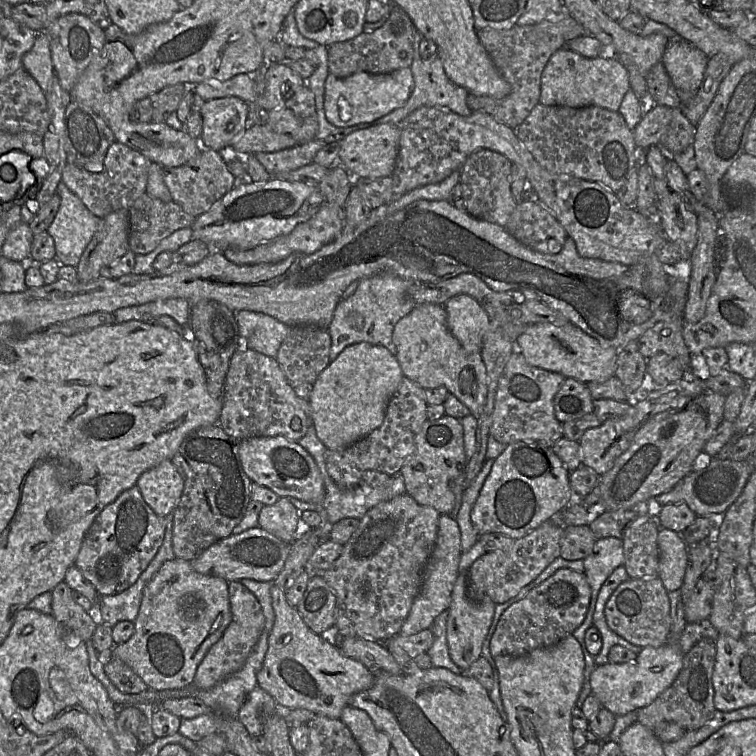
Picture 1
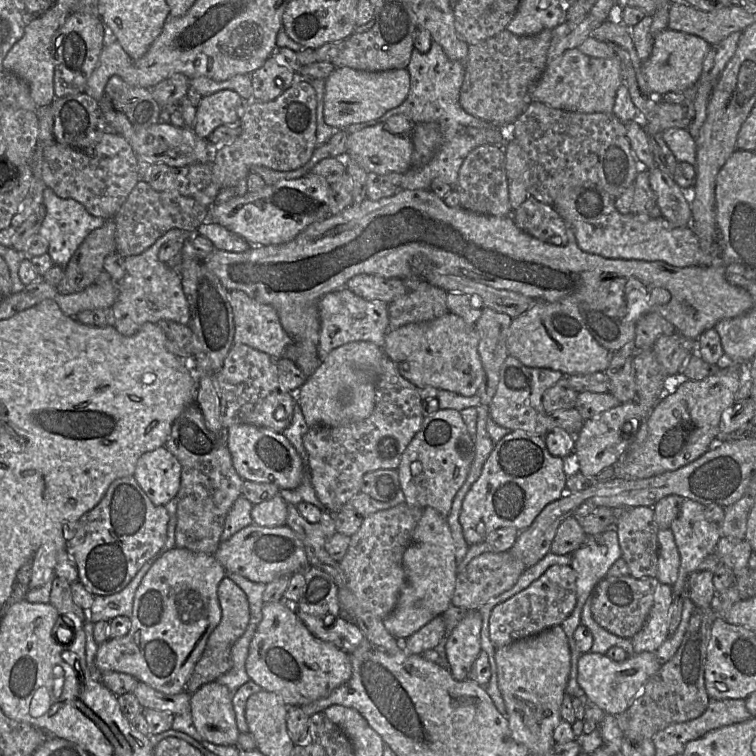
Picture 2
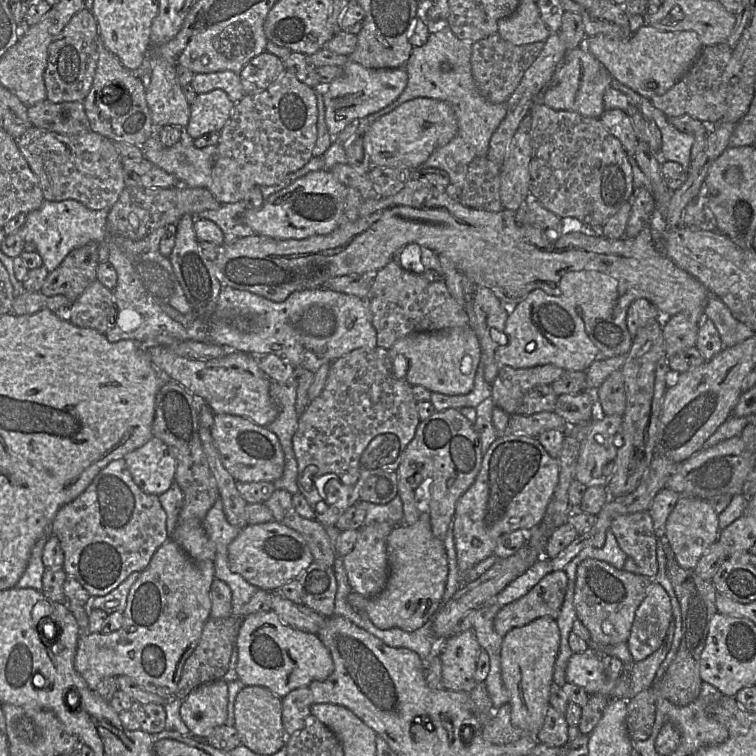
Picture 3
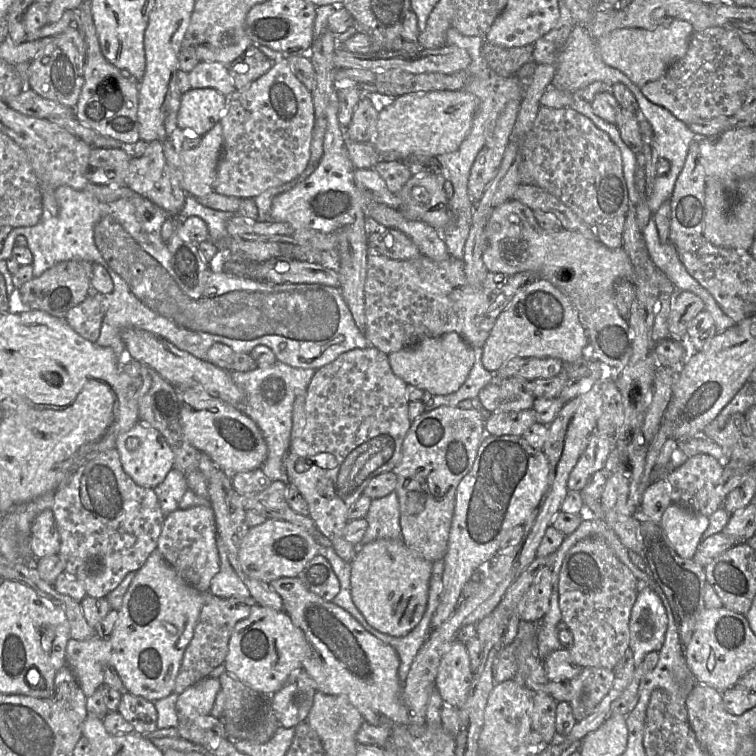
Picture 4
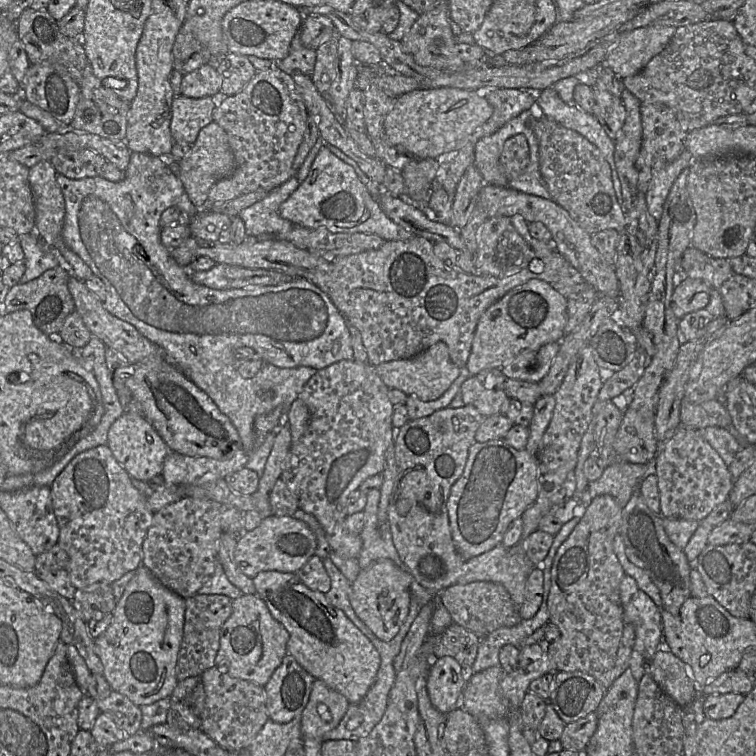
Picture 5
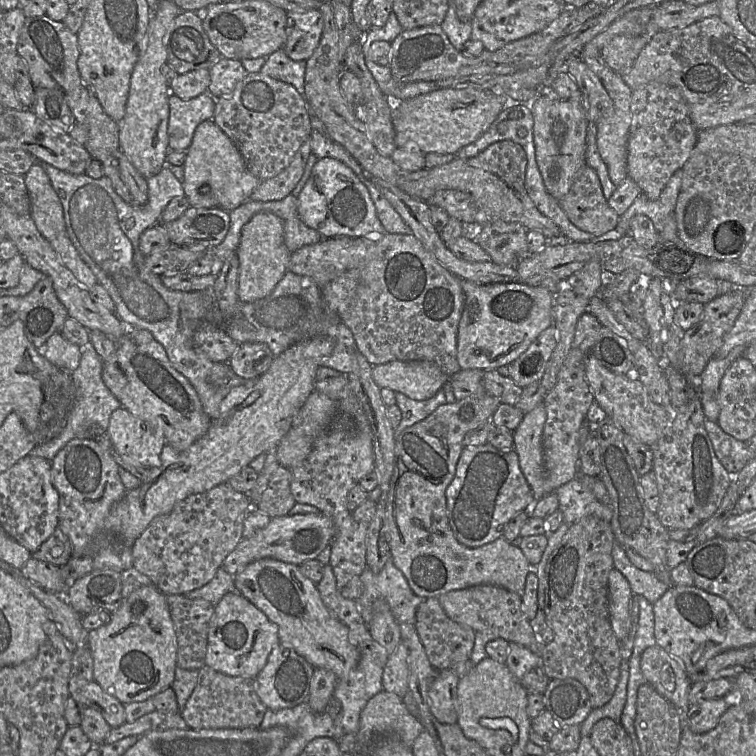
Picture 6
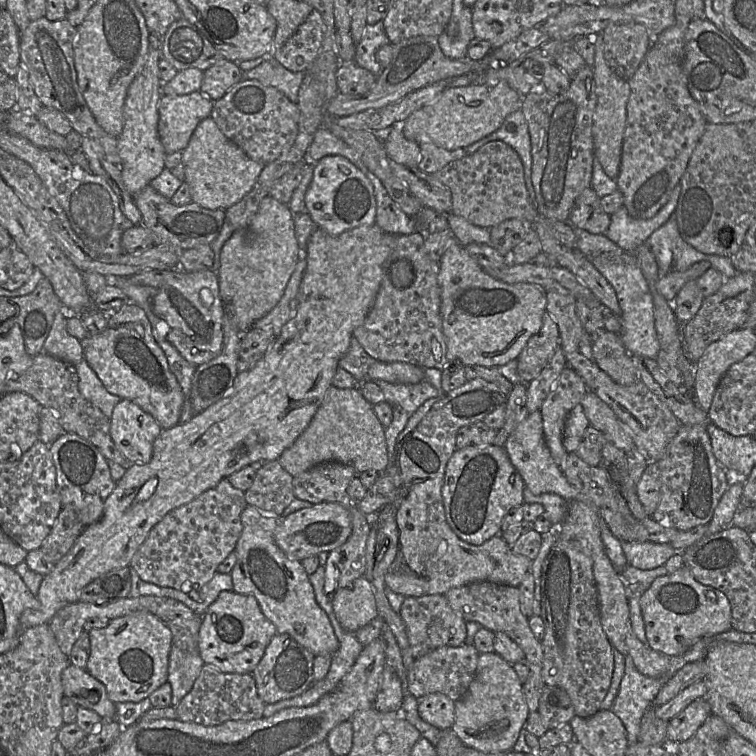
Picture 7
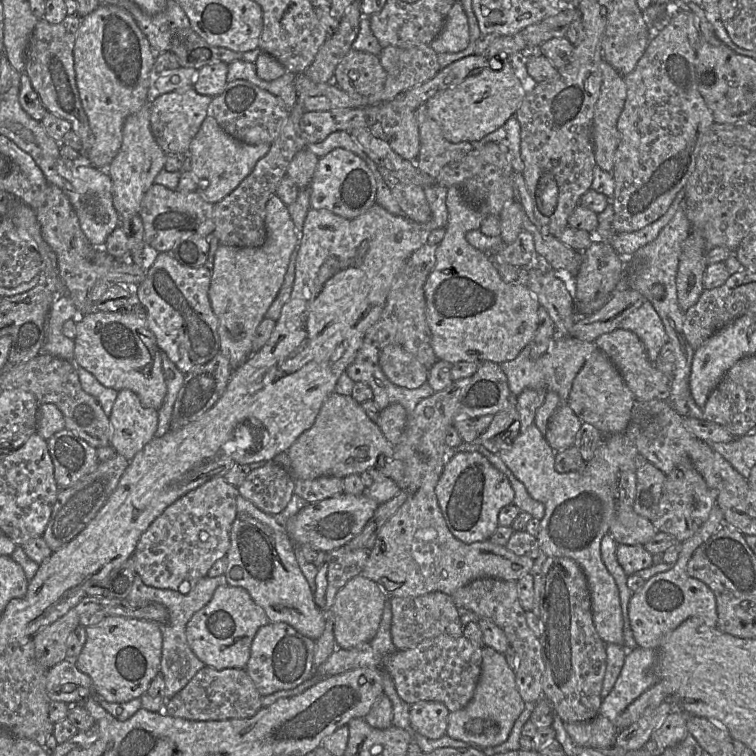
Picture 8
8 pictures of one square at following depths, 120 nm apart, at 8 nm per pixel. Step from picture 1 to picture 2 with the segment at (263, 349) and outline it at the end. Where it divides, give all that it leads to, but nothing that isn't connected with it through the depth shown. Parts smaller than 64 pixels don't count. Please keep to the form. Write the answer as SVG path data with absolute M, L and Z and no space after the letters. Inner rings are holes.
M232 290L228 293L235 324L234 344L247 345L268 354L272 359L284 358L286 348L293 342L283 329L276 310L266 304L261 304L245 292Z

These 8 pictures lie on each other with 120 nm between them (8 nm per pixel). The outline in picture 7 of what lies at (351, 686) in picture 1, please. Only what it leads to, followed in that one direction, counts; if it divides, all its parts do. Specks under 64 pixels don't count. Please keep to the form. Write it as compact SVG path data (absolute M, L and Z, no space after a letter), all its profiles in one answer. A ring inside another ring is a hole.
M222 591L202 616L199 653L205 664L222 672L252 674L276 633L276 626L265 617L254 596Z

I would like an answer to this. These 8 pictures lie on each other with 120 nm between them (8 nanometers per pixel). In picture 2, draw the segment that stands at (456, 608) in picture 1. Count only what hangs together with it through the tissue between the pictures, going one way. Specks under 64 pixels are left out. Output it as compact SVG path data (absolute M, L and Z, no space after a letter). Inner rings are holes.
M477 610L468 614L454 627L446 644L446 654L452 676L466 680L481 648L482 616Z

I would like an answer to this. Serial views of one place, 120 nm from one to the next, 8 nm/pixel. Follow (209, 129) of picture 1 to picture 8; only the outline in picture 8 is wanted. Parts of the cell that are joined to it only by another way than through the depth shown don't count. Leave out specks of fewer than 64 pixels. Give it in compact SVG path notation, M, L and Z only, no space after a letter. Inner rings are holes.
M181 88L171 93L150 97L150 128L166 155L186 154L191 141L199 131L204 119L210 116L213 97L201 95L194 88Z

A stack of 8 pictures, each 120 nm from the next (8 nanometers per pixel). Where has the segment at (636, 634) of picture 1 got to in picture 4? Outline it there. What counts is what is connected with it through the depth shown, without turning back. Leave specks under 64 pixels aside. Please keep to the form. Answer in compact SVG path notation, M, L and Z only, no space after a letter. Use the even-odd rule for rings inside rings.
M600 537L584 538L569 549L559 572L559 608L562 622L573 636L573 644L568 652L578 666L614 670L619 663L629 648L629 621L638 595L637 582L638 579Z

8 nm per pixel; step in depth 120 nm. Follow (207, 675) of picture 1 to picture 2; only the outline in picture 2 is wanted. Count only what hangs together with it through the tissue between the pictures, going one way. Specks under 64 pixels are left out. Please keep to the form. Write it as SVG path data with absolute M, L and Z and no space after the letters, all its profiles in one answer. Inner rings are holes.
M224 577L217 593L222 617L208 638L208 649L232 646L244 634L250 621L247 595L233 580Z

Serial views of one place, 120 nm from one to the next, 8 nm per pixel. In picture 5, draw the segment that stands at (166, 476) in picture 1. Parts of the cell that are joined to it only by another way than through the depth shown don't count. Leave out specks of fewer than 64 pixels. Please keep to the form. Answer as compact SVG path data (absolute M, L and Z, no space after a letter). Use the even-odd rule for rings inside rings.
M126 411L110 426L107 445L117 462L130 477L143 482L161 475L164 459L170 451L164 440L143 415Z

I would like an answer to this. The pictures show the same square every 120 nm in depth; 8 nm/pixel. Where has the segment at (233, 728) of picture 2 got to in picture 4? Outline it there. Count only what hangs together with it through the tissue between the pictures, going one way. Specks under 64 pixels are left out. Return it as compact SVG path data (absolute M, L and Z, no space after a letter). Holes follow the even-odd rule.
M210 676L184 690L178 695L176 702L178 721L179 718L193 719L200 715L211 714L220 689L219 679Z

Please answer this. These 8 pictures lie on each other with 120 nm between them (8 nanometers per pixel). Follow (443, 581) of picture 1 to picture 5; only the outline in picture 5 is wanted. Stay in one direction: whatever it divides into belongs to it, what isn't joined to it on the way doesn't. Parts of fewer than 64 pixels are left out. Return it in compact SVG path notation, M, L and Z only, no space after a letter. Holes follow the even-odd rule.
M380 559L360 570L355 581L350 584L352 607L378 639L389 642L399 633L410 610L410 586L413 581L405 567L399 567L389 559Z

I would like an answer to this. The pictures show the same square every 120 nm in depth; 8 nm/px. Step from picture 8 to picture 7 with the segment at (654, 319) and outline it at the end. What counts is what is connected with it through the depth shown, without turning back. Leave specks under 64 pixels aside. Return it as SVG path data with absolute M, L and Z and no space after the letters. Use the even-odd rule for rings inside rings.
M578 227L573 228L576 235L575 248L595 265L615 290L621 308L620 338L626 350L632 356L656 359L661 348L655 330L654 304L635 253L625 252L604 234L592 234Z

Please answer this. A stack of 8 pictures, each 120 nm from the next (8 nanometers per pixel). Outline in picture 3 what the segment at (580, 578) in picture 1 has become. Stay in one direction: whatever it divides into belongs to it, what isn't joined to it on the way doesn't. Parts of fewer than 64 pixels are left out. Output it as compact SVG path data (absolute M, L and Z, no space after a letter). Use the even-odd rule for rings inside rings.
M564 570L546 574L527 594L503 606L494 617L494 629L502 637L513 628L522 627L541 617L556 620L564 602L568 585L568 576Z

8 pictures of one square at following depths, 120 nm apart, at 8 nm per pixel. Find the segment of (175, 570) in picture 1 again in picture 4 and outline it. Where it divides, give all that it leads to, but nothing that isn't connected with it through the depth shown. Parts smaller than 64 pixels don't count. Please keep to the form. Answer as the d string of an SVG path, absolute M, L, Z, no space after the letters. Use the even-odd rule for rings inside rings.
M157 549L152 551L144 565L138 571L136 571L136 574L134 575L131 583L129 584L129 587L123 597L122 605L118 610L119 616L114 624L111 634L108 637L99 637L97 635L94 635L91 638L85 640L70 638L67 642L65 651L66 662L69 668L72 670L73 674L75 675L85 696L91 696L102 684L104 684L103 667L106 665L111 666L115 669L127 691L134 696L140 696L154 702L156 700L165 698L169 696L172 692L174 692L174 686L180 670L183 654L193 637L194 628L198 621L203 601L204 594L202 592L196 590L194 587L182 580L176 573L176 571L165 561L163 556Z

